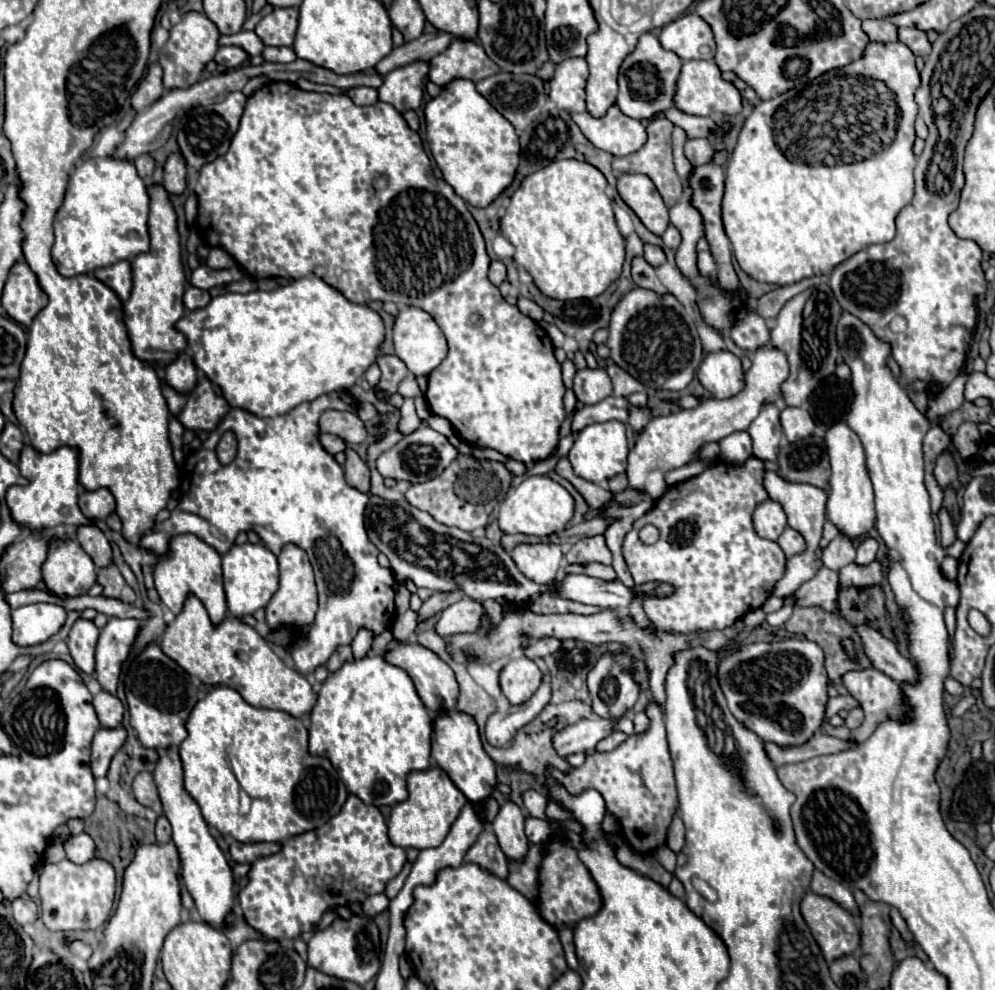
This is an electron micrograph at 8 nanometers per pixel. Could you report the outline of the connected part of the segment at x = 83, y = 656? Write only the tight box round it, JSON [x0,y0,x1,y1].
[67,617,97,673]

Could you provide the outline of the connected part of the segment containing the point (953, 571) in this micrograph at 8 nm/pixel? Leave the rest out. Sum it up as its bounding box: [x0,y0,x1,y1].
[941,557,957,579]

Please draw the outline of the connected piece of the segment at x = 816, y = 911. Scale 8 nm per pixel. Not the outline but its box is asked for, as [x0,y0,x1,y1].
[801,891,861,961]

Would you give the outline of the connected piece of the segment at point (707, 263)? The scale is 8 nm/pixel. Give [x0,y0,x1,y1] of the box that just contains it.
[697,251,717,281]

